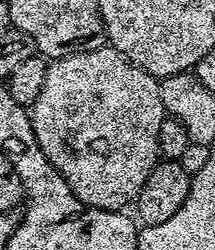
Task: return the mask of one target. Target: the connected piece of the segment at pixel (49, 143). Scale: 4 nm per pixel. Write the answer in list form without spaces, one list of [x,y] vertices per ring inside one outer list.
[[[103,47],[51,60],[46,67],[44,88],[40,91],[40,95],[36,95],[36,103],[29,106],[28,112],[32,123],[32,131],[36,135],[36,143],[40,147],[40,151],[44,151],[48,163],[52,163],[52,167],[56,171],[60,171],[60,175],[68,183],[68,187],[76,195],[76,199],[83,201],[89,208],[125,210],[127,208],[126,204],[129,201],[131,204],[137,198],[140,187],[144,187],[144,179],[148,179],[148,175],[160,160],[158,151],[160,123],[168,114],[160,99],[159,78],[152,76],[152,74],[140,67],[136,67],[131,61],[127,61],[122,54],[112,48]]]

